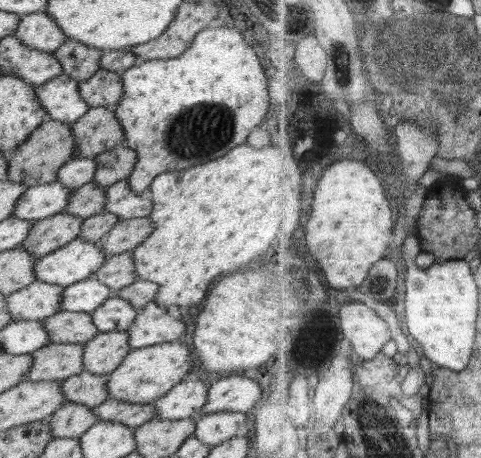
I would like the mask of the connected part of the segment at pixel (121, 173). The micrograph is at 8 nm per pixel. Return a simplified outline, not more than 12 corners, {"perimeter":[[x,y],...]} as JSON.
{"perimeter":[[122,144],[95,159],[94,181],[106,189],[130,179],[137,153]]}

